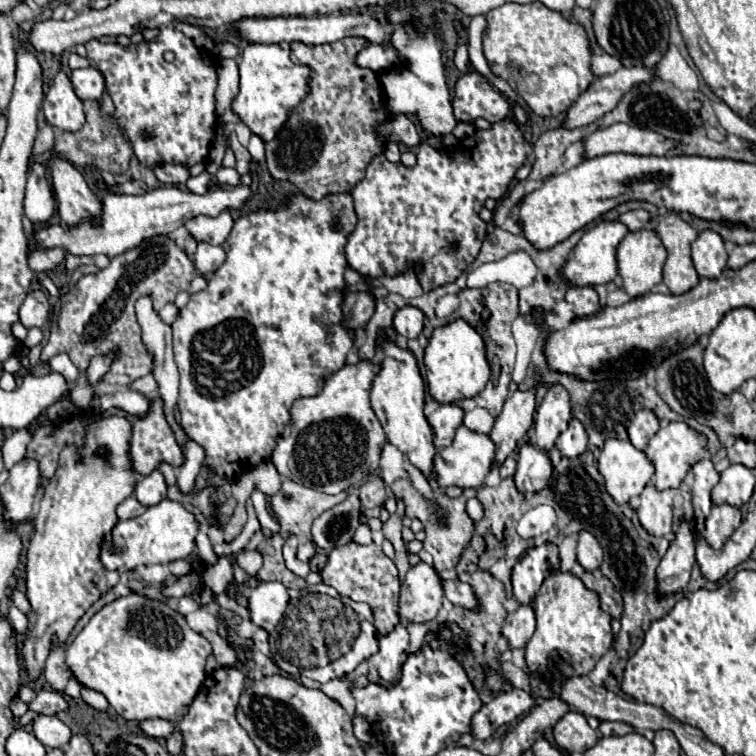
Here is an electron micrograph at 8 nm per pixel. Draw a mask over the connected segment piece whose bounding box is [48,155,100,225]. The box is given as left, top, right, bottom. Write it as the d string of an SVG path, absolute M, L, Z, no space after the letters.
M52 155L48 161L50 181L56 197L56 209L64 223L80 221L80 217L96 217L100 213L100 201L84 181L82 173L66 159Z

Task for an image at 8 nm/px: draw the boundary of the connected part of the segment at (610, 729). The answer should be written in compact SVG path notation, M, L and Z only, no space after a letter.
M600 721L598 729L602 731L602 735L628 735L634 731L632 725L622 721Z

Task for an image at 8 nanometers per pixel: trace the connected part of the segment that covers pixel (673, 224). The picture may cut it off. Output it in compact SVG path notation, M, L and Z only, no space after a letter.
M664 213L658 219L660 223L654 231L668 251L668 259L664 265L664 283L674 295L682 295L696 287L700 281L690 259L690 245L698 237L698 231L670 213Z

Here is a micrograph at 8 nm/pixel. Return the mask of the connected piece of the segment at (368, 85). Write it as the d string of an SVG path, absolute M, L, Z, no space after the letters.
M344 37L326 45L304 45L290 43L290 59L302 61L310 69L310 93L290 111L284 129L276 133L272 141L266 141L266 167L270 175L278 181L294 183L302 193L312 199L320 199L328 193L350 193L358 181L364 179L368 163L384 153L386 137L378 133L378 127L392 119L392 113L386 107L382 85L372 69L358 67L356 55L368 45L364 37Z

